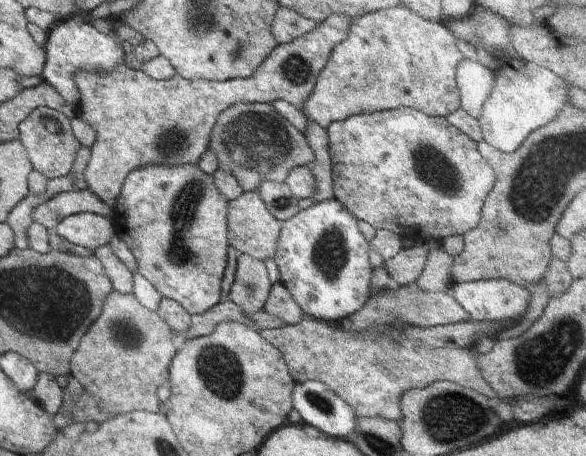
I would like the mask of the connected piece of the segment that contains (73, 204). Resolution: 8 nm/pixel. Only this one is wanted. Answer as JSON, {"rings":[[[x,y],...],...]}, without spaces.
{"rings":[[[89,189],[59,193],[35,207],[29,215],[33,222],[37,221],[53,232],[63,219],[84,212],[101,215],[110,220],[114,216],[114,211],[109,209],[109,205],[105,205]]]}

